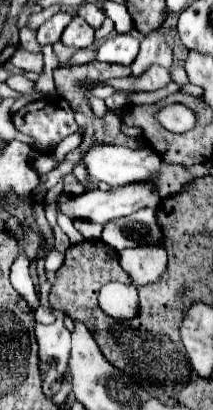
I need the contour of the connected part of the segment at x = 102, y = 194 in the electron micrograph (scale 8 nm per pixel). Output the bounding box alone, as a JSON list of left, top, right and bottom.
[56,187,160,223]

